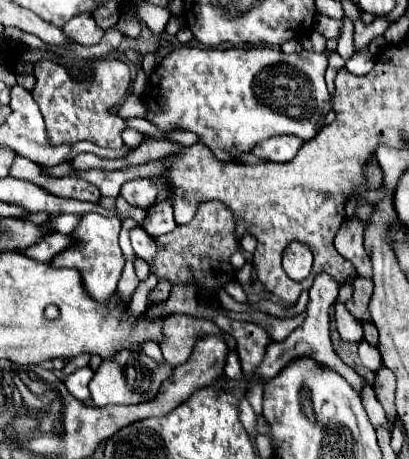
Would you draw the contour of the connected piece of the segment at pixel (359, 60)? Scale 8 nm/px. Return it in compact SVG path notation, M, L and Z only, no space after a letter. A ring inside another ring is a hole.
M368 48L356 50L354 56L346 62L346 68L352 74L366 74L366 72L370 72L372 66L374 66L374 56L372 56L372 52Z

